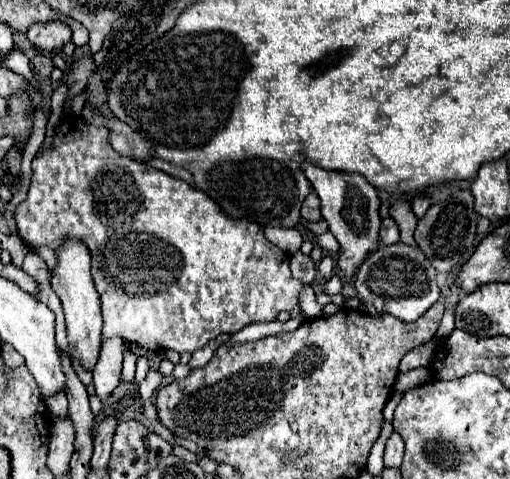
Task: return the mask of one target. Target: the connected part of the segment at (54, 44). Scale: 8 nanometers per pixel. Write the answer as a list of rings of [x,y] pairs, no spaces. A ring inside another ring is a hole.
[[[52,20],[52,22],[34,22],[28,32],[26,38],[40,48],[42,52],[60,52],[60,46],[72,40],[72,30],[70,26],[66,26],[60,20]]]

